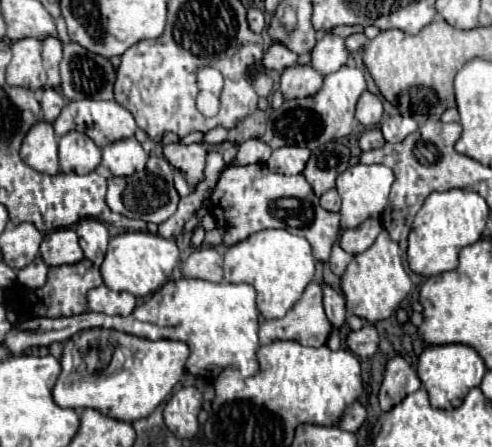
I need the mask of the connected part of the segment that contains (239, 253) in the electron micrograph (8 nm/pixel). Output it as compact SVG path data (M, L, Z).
M260 230L250 238L230 246L224 254L224 280L246 282L256 288L256 306L260 314L270 318L282 318L294 302L302 296L302 290L312 282L316 260L306 238L294 236L286 230Z

